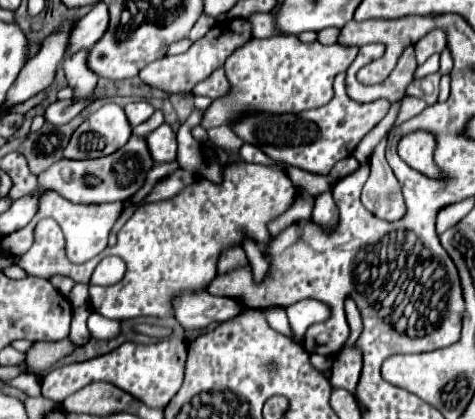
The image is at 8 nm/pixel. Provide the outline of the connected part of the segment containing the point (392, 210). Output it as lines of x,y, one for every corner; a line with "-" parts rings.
385,139
371,155
371,175
363,187
361,201
369,201
369,211
387,221
399,221
405,217
405,201
401,187
385,161

